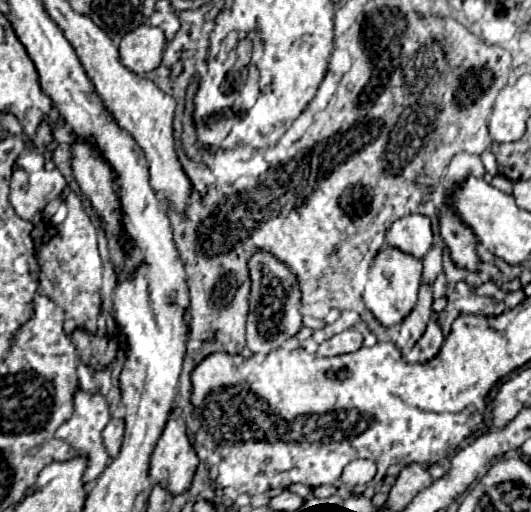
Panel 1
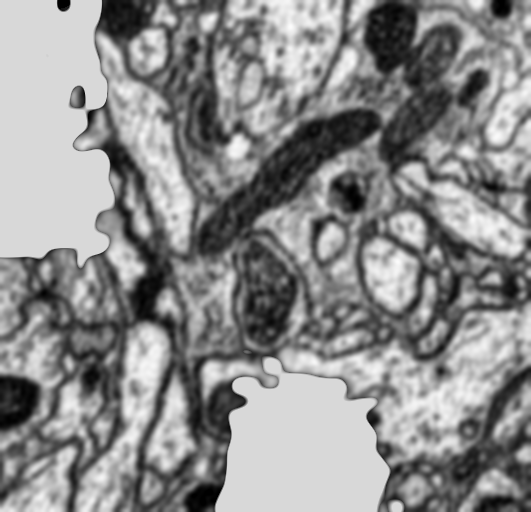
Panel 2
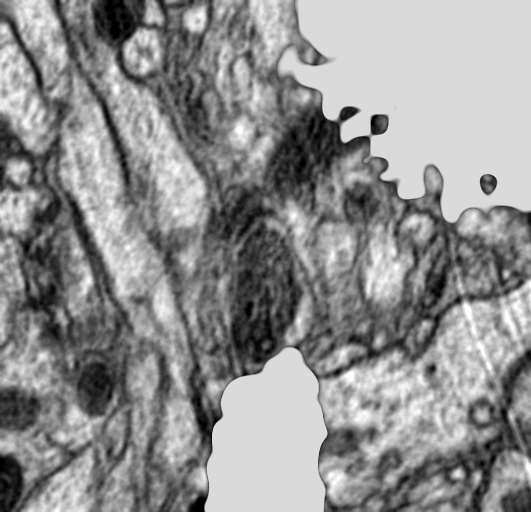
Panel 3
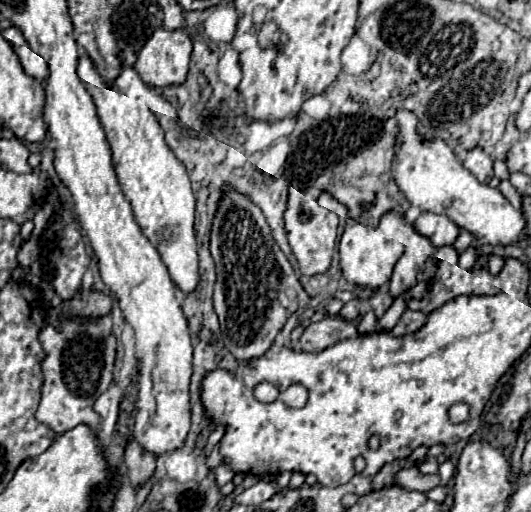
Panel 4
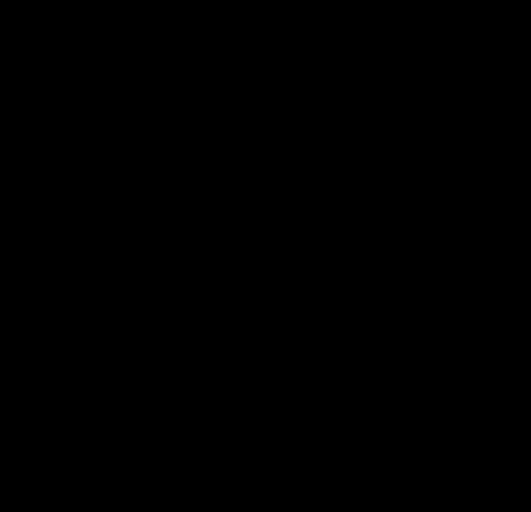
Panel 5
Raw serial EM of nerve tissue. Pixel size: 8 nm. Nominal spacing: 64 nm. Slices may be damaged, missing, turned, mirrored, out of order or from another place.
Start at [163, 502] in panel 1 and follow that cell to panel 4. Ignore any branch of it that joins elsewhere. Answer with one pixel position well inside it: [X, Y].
[140, 466]

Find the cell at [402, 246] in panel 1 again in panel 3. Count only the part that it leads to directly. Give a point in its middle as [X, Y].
[419, 228]

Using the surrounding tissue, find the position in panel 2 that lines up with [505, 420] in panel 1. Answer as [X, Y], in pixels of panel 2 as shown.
[501, 429]

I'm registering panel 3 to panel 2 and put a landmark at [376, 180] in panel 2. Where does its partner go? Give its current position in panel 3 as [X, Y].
[388, 188]

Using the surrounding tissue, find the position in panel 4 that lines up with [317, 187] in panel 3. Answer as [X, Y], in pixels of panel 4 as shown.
[321, 197]

